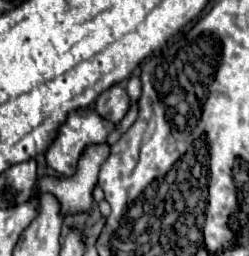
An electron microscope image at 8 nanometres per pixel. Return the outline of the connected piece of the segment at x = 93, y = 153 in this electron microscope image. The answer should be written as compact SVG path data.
M108 144L86 148L78 162L78 172L72 178L42 178L36 192L52 192L62 204L62 214L88 210L92 202L92 188L98 180L100 164L106 160L108 152Z

